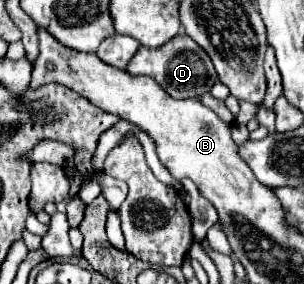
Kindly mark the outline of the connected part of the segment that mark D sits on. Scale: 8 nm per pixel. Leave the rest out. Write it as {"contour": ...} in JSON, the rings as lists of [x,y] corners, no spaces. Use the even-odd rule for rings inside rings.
{"contour":[[[178,35],[170,43],[158,47],[158,49],[138,47],[138,53],[134,53],[126,71],[132,75],[152,77],[174,99],[200,97],[202,93],[208,93],[210,87],[214,85],[214,81],[218,79],[208,53],[196,41],[192,41],[188,35]]]}

